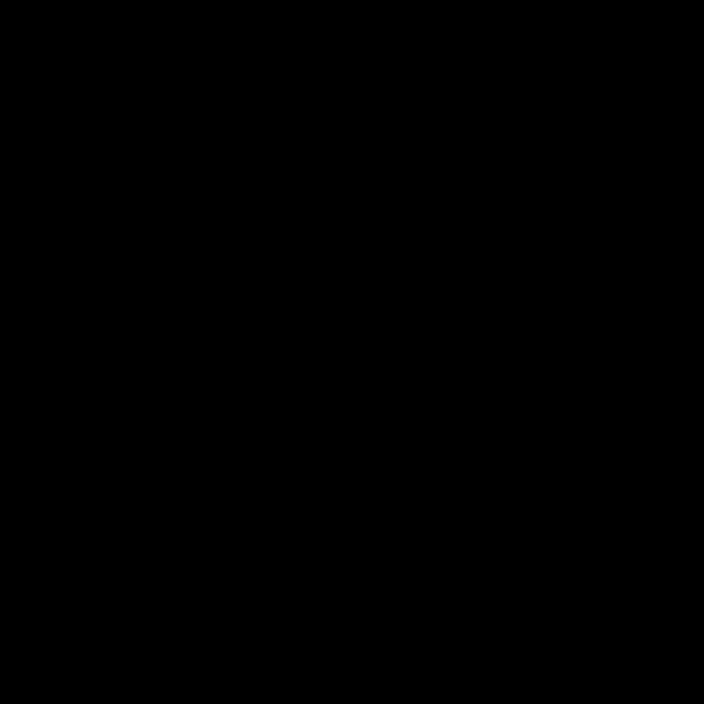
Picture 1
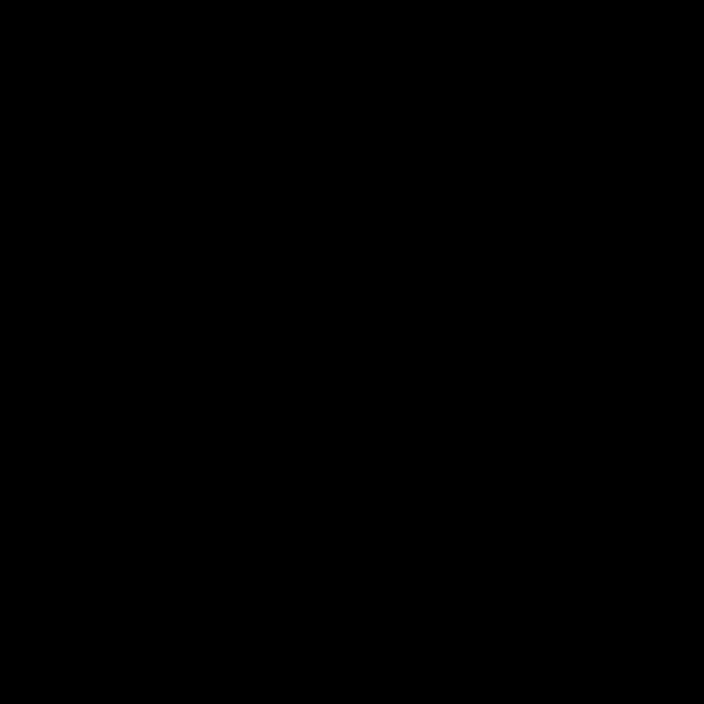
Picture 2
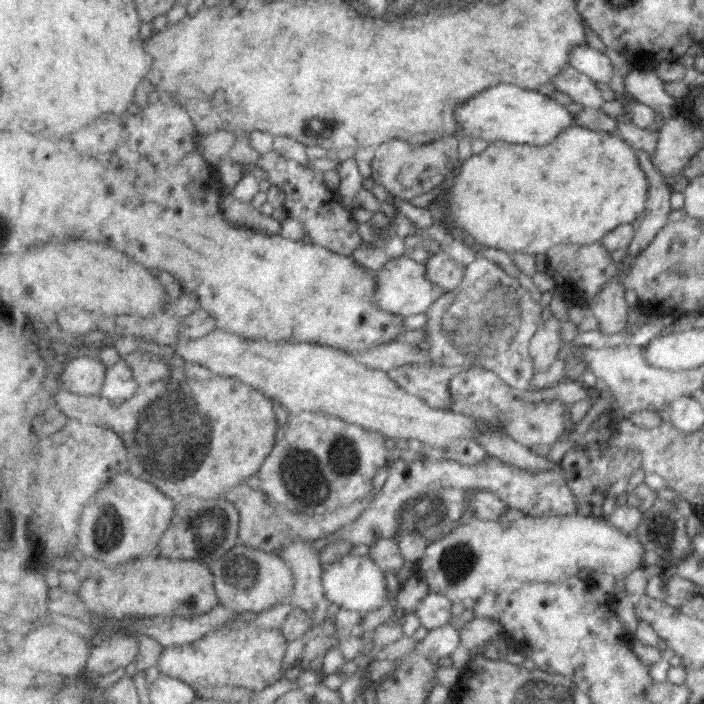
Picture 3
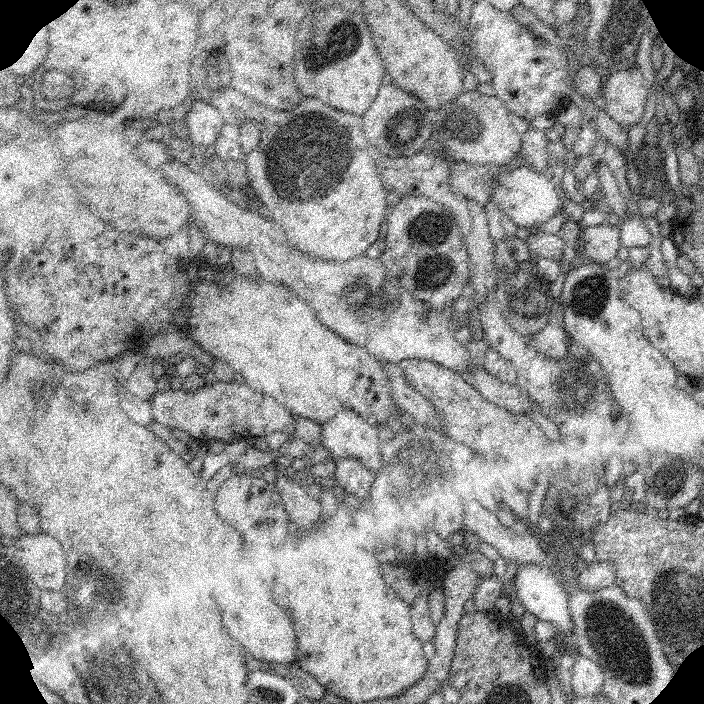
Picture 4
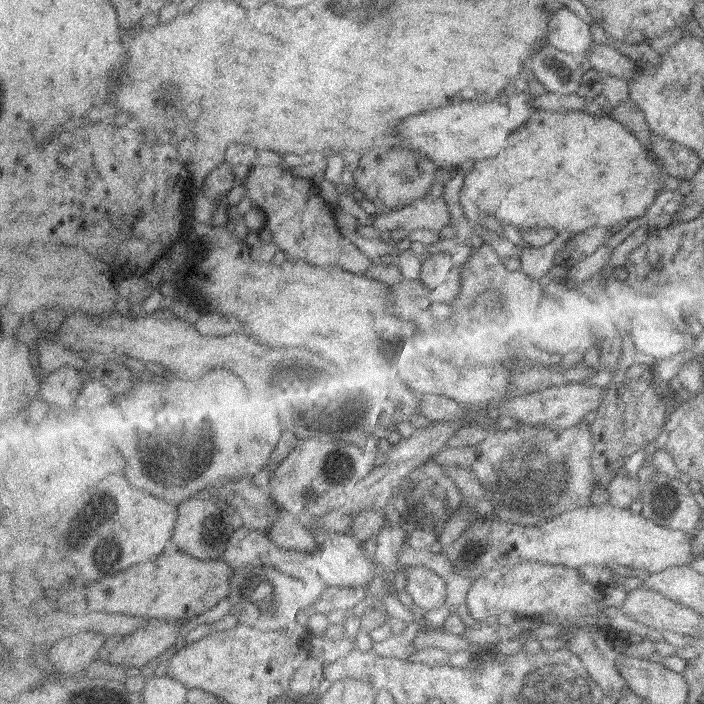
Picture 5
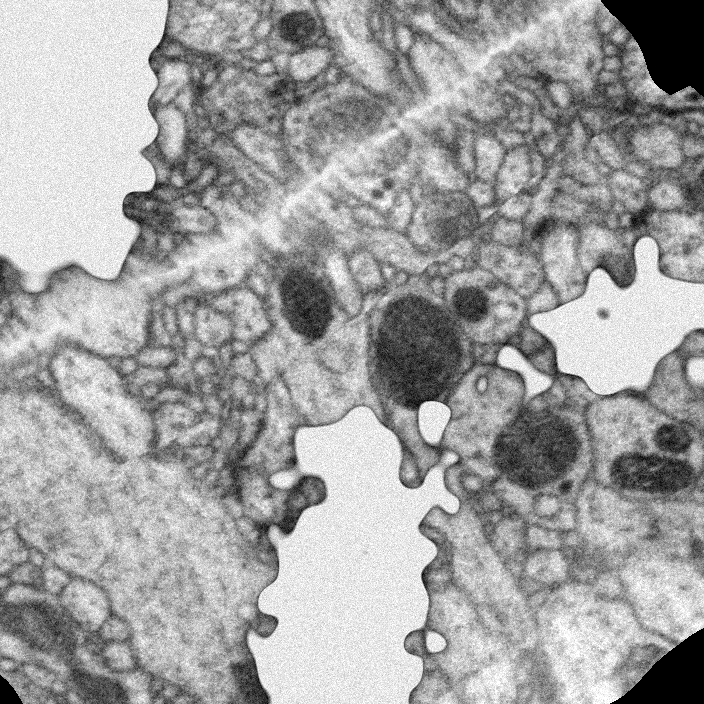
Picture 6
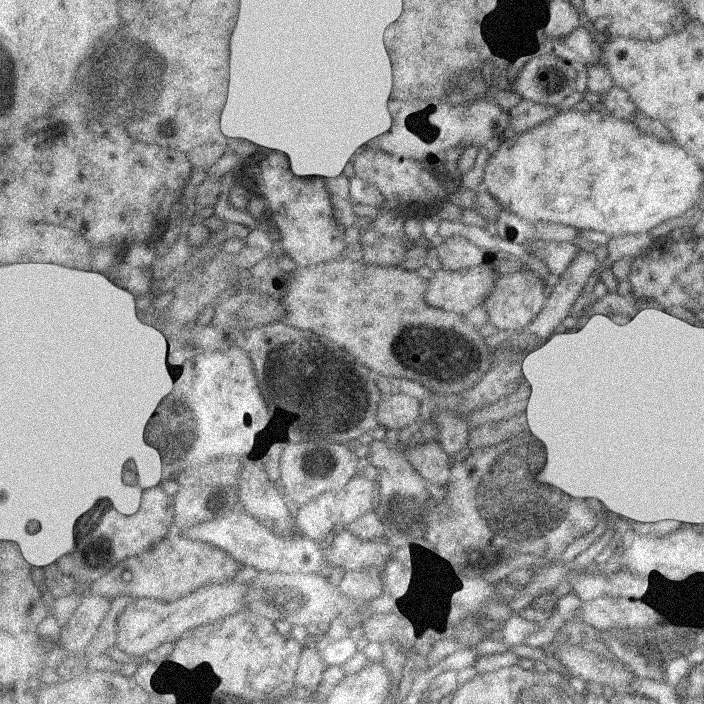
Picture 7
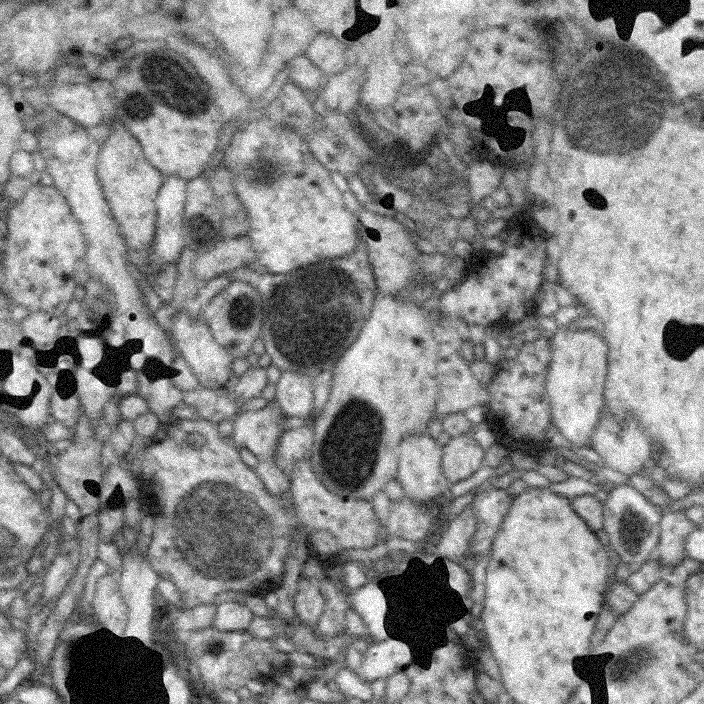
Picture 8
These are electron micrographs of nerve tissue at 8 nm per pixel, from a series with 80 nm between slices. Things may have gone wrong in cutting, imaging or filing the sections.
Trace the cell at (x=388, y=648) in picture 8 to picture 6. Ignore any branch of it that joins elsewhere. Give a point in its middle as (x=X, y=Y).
(x=174, y=74)

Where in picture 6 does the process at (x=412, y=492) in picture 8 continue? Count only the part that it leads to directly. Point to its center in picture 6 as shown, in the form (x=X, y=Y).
(x=249, y=313)

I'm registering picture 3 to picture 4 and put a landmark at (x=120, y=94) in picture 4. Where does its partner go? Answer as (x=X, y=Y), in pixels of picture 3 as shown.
(x=3, y=331)

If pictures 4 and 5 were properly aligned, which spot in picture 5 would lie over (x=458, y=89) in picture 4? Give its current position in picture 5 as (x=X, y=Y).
(x=219, y=602)

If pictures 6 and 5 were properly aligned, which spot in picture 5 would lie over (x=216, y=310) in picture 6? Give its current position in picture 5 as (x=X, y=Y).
(x=460, y=261)

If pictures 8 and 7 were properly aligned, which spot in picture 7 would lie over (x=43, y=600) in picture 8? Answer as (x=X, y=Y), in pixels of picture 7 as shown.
(x=587, y=671)

